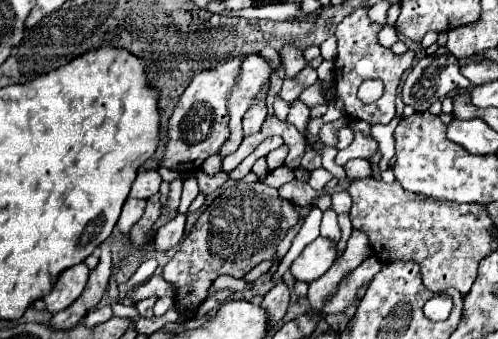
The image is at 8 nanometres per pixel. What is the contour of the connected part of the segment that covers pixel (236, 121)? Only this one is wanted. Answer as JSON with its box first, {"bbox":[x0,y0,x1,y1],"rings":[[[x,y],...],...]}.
{"bbox":[220,55,276,157],"rings":[[[246,55],[242,59],[242,71],[238,75],[238,83],[230,91],[230,99],[228,99],[230,131],[232,133],[226,139],[226,143],[220,147],[222,157],[234,153],[240,147],[240,143],[244,139],[242,117],[248,111],[248,107],[252,105],[256,93],[262,89],[264,81],[272,79],[272,77],[276,77],[276,69],[270,67],[260,55]]]}

